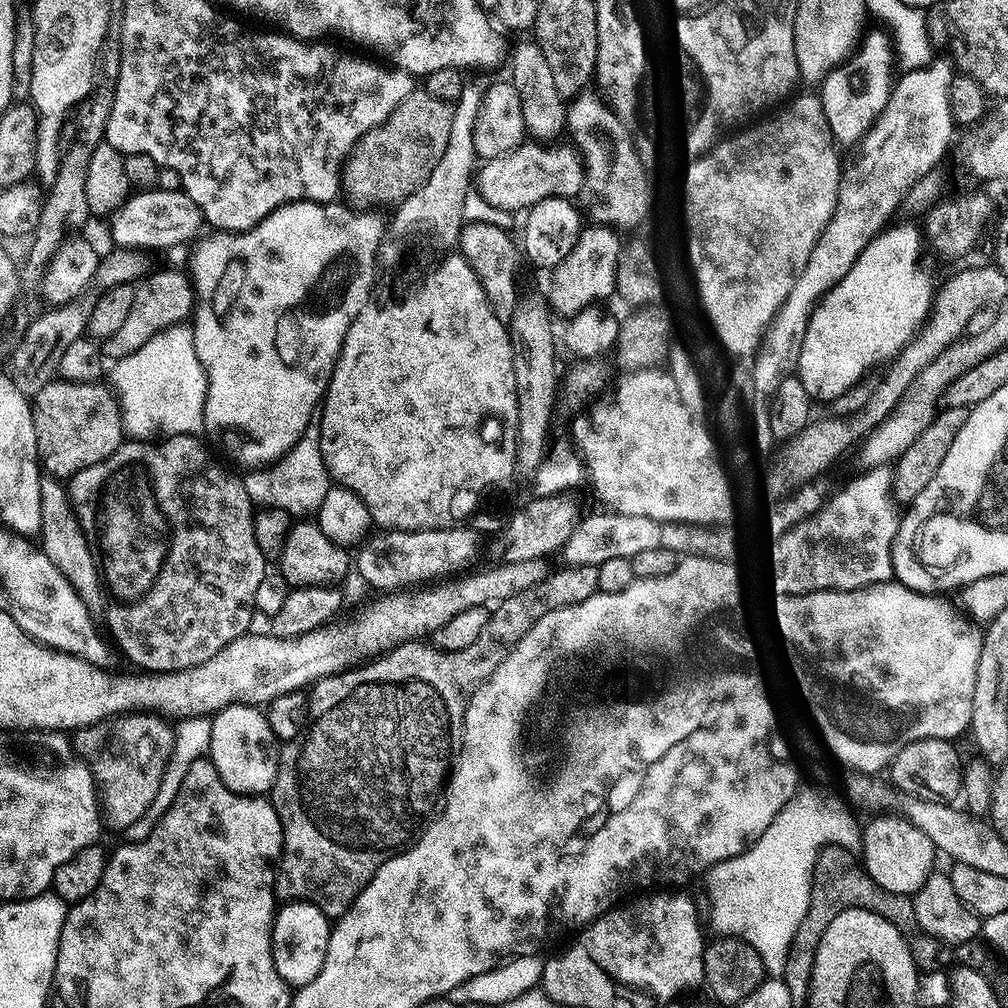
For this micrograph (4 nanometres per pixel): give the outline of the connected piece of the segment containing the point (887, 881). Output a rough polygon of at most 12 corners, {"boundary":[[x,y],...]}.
{"boundary":[[903,814],[862,828],[862,867],[912,896],[938,849]]}

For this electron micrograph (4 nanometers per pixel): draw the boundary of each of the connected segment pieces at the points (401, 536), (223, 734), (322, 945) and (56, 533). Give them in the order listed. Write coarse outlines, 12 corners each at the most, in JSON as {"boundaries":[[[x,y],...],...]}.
{"boundaries":[[[468,526],[380,530],[354,552],[373,590],[463,573],[481,537]],[[231,704],[208,756],[225,786],[267,793],[278,748],[267,715]],[[305,900],[272,917],[274,970],[295,990],[326,962],[332,924]],[[55,478],[40,481],[39,547],[85,604],[102,596],[94,549]]]}

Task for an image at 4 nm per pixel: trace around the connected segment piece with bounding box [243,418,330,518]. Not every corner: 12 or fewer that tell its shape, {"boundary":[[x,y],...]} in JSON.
{"boundary":[[319,419],[283,458],[249,471],[253,505],[308,518],[330,487]]}

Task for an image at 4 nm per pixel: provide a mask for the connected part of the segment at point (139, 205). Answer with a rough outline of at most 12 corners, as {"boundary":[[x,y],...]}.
{"boundary":[[140,190],[111,213],[117,248],[176,248],[201,235],[181,190]]}

